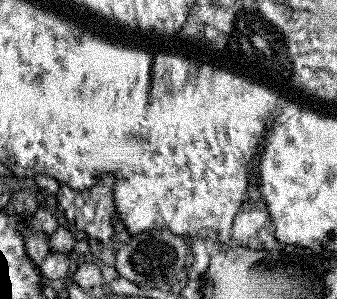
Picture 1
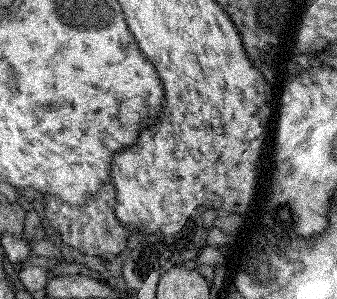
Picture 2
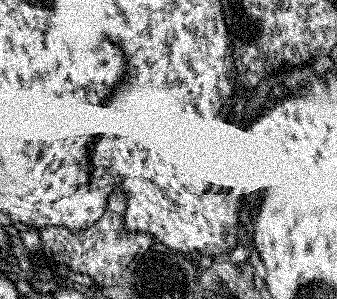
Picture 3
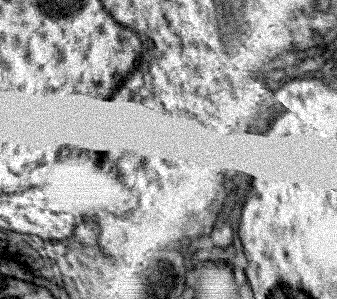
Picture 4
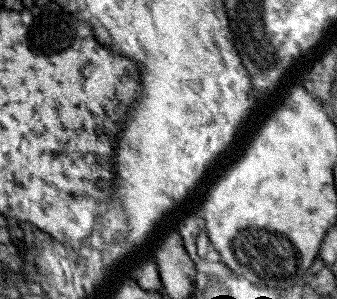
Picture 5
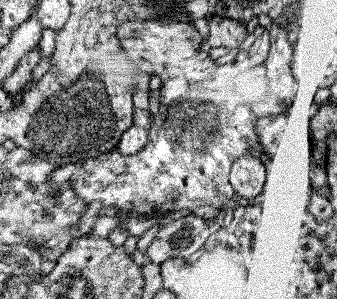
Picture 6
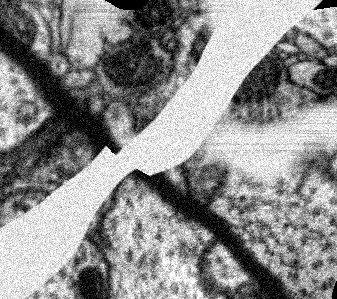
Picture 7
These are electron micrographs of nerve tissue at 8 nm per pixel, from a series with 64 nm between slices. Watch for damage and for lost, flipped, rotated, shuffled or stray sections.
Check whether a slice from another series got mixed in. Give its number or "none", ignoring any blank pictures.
6

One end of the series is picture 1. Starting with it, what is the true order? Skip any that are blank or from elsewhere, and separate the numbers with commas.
1, 2, 3, 4, 5, 7

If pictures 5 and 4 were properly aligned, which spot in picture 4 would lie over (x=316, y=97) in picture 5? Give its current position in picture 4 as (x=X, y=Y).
(x=332, y=92)

